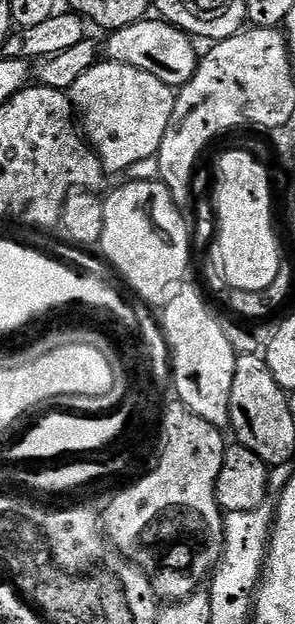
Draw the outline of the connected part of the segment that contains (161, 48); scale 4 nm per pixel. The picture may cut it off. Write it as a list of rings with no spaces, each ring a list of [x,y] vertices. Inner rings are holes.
[[[146,17],[112,32],[106,39],[109,40],[103,43],[103,55],[108,62],[122,63],[143,73],[151,73],[151,77],[159,77],[159,81],[168,87],[181,88],[197,72],[198,44],[186,31],[180,31],[175,25],[165,22],[164,18]]]

